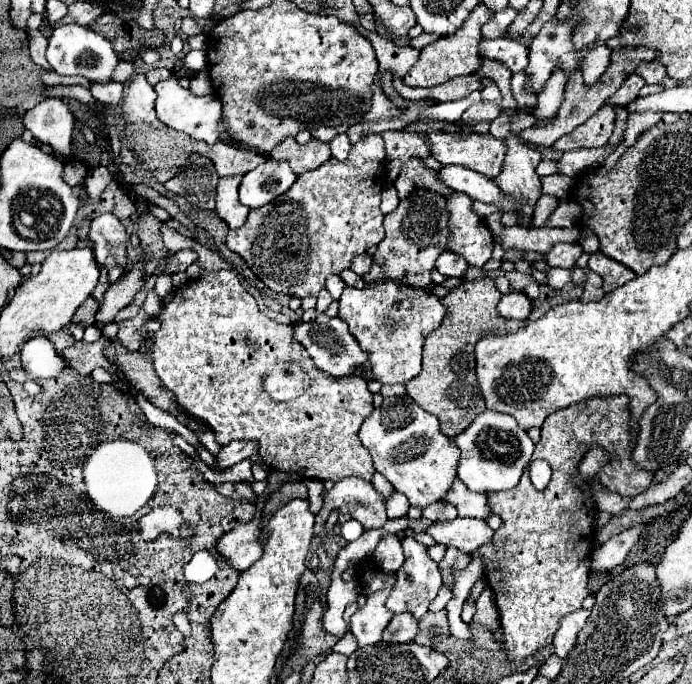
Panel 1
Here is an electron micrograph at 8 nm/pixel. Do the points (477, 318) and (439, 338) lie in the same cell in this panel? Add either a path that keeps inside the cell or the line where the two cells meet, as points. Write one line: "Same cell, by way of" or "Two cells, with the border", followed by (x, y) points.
Same cell, by way of (462, 339)

